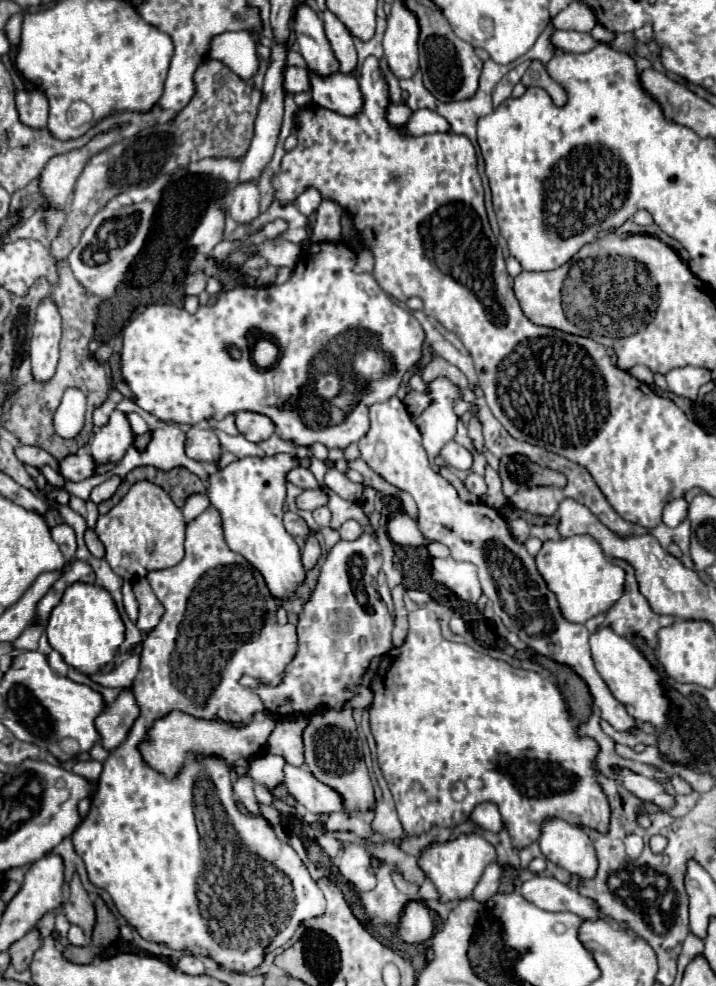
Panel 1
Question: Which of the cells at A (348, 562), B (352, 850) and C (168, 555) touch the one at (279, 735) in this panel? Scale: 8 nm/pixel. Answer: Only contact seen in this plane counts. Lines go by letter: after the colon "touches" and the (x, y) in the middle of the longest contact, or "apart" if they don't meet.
A: touches (292, 715)
B: apart
C: apart

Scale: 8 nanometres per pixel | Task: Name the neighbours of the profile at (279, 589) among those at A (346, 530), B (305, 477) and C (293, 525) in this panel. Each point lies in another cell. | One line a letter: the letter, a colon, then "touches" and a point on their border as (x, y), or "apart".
A: apart
B: touches (293, 467)
C: touches (285, 526)

